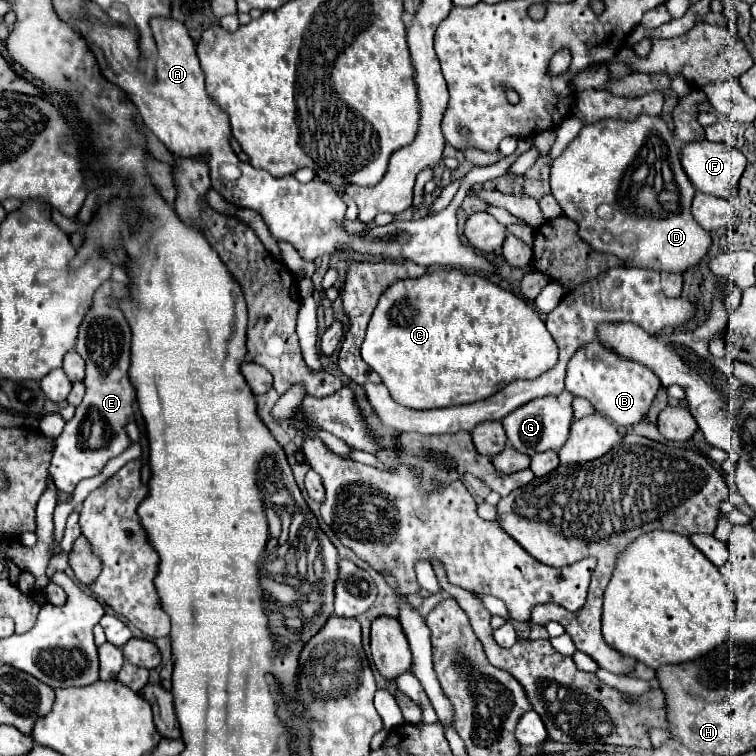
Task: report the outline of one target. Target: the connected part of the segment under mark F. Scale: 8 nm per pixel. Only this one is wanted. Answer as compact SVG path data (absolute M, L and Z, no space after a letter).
M710 140L688 142L680 150L680 160L682 160L684 172L688 174L688 178L696 190L710 194L710 196L726 198L726 200L734 200L738 196L738 180L746 166L746 156L738 148L732 148L728 144L710 142Z

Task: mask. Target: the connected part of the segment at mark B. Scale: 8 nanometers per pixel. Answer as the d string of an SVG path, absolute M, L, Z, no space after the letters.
M588 344L588 348L576 352L568 364L566 390L574 396L586 398L604 418L610 418L620 426L638 424L648 412L658 388L658 376L644 364L620 360L612 352L604 352L598 344Z

